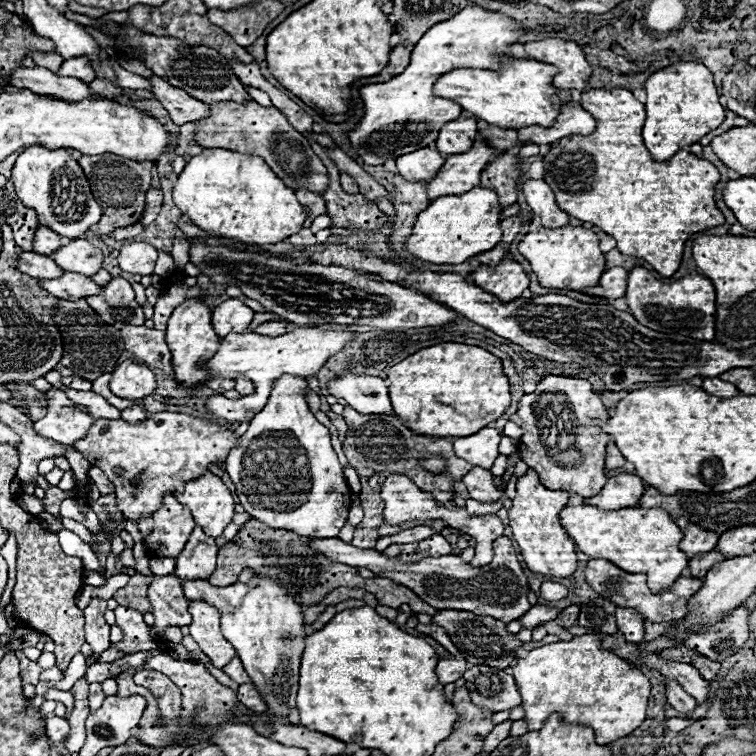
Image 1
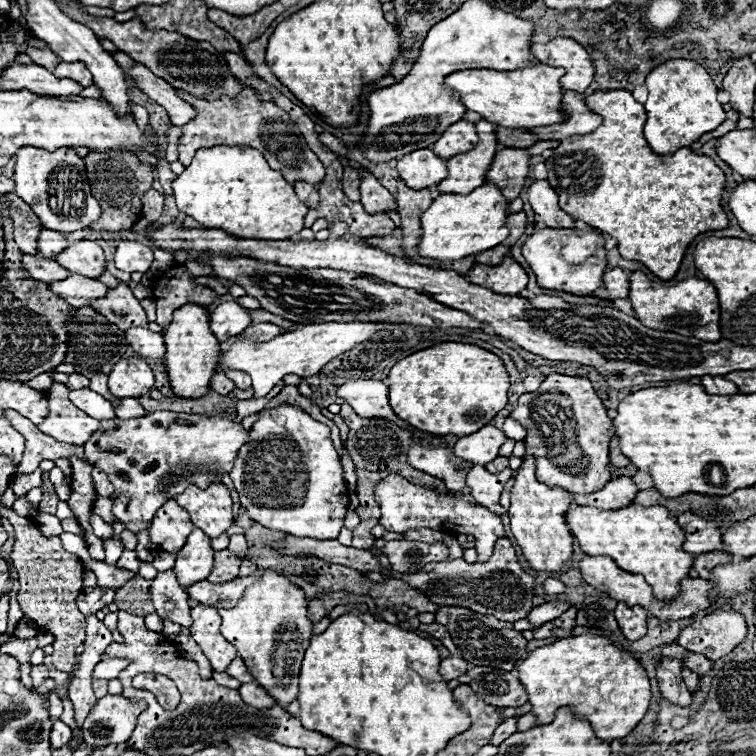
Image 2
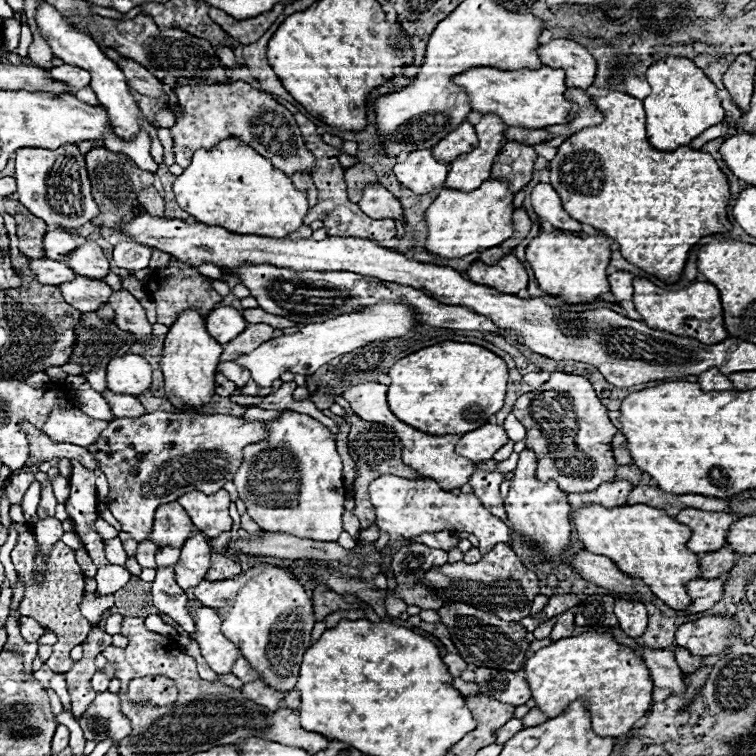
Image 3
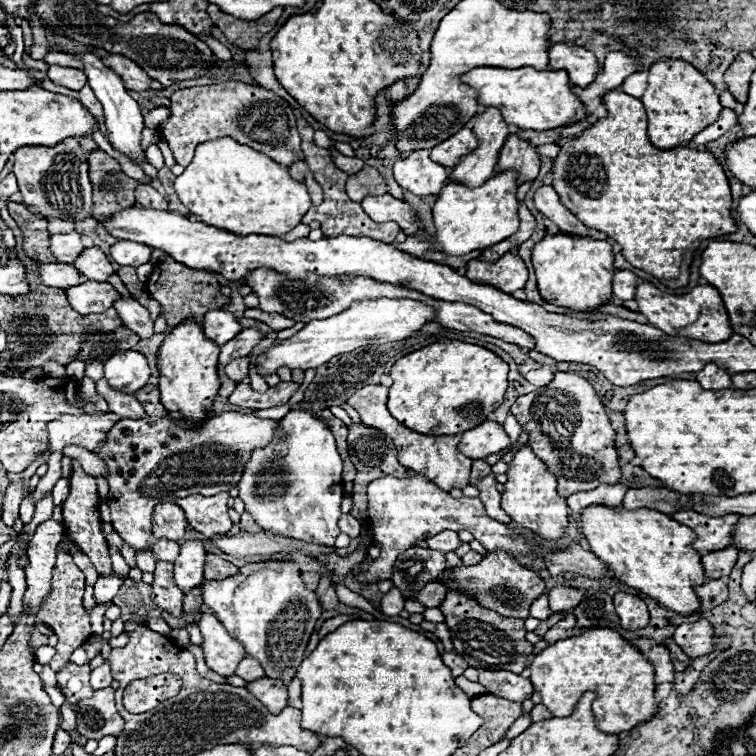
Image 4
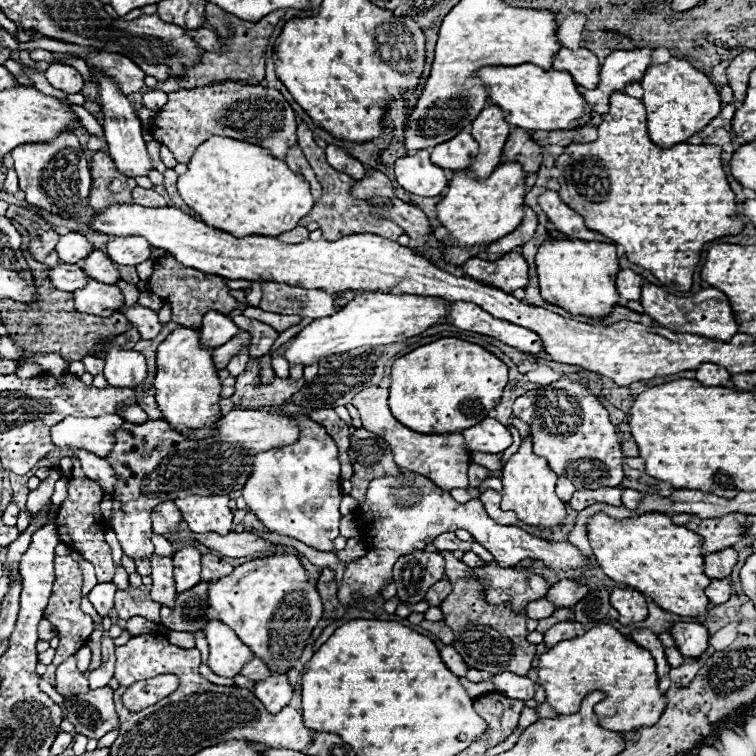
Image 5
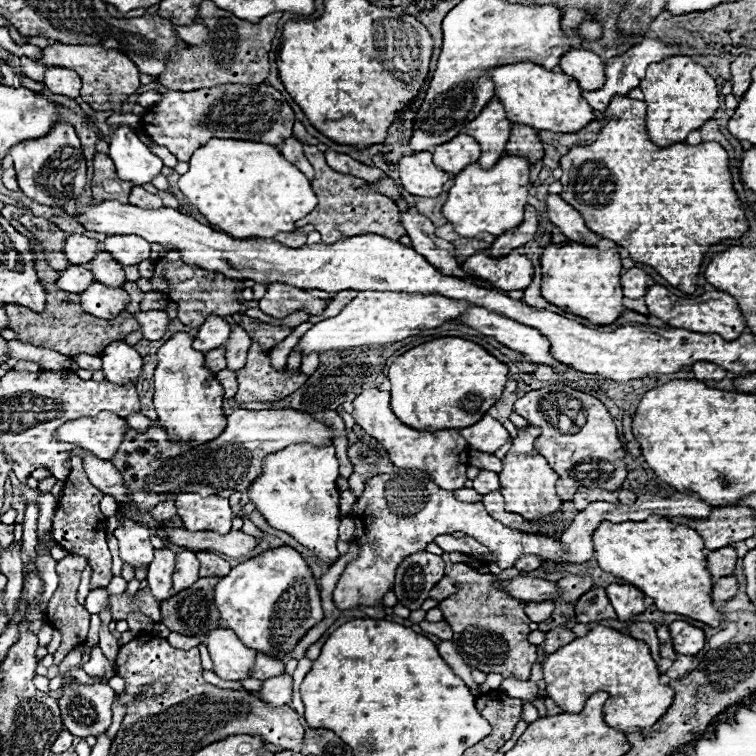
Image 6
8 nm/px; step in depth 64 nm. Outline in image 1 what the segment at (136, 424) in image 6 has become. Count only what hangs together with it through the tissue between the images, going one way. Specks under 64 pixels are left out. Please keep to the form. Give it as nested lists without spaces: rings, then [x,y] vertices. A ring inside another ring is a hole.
[[[134,404],[132,408],[122,410],[122,420],[130,422],[130,424],[138,424],[138,422],[142,422],[142,420],[146,420],[146,418],[148,418],[148,416],[146,416],[146,412],[144,412],[138,404]]]

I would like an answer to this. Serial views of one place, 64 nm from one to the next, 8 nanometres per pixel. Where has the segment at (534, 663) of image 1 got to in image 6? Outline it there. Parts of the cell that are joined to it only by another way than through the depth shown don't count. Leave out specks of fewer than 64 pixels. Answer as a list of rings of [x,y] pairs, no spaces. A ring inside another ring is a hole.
[[[596,626],[586,636],[574,638],[570,644],[548,654],[542,662],[542,674],[548,696],[562,712],[580,712],[580,704],[594,692],[608,692],[606,722],[610,728],[626,732],[628,728],[650,728],[666,714],[674,690],[660,684],[660,672],[650,656],[650,648],[608,626]]]

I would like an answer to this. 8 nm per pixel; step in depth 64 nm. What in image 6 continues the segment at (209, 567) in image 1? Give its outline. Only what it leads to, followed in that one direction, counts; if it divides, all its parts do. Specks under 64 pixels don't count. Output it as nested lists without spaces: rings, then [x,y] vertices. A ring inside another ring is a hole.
[[[184,550],[176,554],[176,570],[174,570],[174,592],[182,592],[190,588],[200,576],[200,562],[196,560],[196,552]]]

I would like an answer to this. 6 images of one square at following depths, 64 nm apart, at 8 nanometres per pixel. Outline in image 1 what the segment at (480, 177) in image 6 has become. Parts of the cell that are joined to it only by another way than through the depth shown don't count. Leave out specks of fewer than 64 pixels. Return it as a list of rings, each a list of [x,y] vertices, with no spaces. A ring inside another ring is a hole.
[[[476,186],[462,196],[442,196],[428,204],[414,222],[404,248],[410,256],[430,264],[462,264],[470,256],[492,250],[502,240],[500,206],[494,190]]]

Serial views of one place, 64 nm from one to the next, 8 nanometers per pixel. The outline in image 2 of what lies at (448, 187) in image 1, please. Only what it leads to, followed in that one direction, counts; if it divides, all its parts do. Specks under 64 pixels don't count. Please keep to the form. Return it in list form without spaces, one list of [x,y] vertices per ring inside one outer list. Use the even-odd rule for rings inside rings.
[[[480,120],[478,128],[478,144],[474,150],[466,154],[452,156],[448,160],[448,176],[436,184],[436,192],[440,194],[468,194],[474,188],[484,184],[484,174],[492,164],[492,158],[498,150],[496,144],[496,126],[492,122]]]

